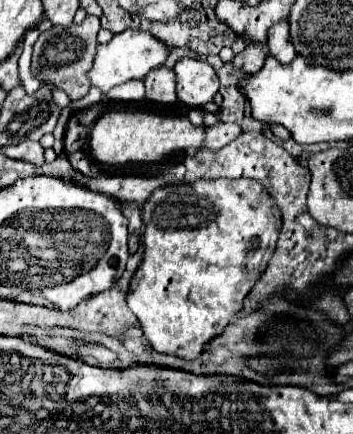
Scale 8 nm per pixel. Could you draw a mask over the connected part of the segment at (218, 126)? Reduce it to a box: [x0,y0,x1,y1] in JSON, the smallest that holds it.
[205,123,241,149]

